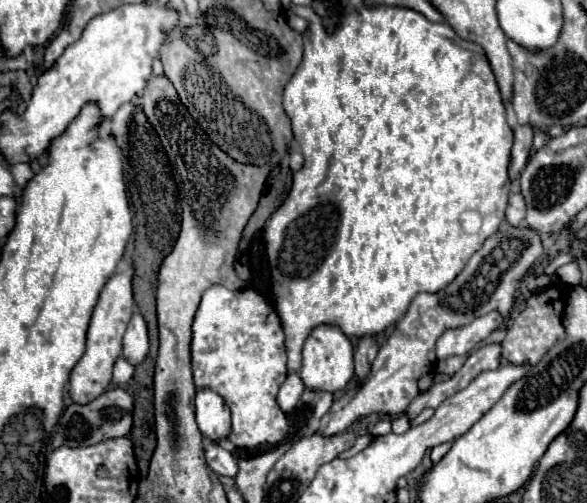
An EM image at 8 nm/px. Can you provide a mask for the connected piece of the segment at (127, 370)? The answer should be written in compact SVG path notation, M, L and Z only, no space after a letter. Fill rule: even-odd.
M118 357L116 365L114 365L114 375L112 375L112 385L124 385L126 381L130 381L134 375L134 365L126 359L126 357Z

